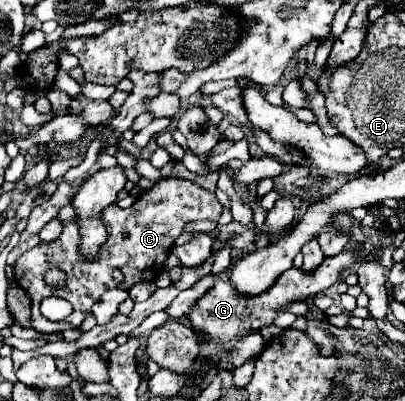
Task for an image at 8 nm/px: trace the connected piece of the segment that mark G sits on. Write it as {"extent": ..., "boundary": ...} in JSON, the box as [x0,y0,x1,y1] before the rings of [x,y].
{"extent":[189,249,357,341],"boundary":[[[345,249],[339,255],[325,257],[323,263],[315,271],[305,273],[301,267],[291,267],[283,275],[279,275],[279,279],[263,295],[255,295],[255,297],[241,295],[229,281],[215,283],[215,287],[211,287],[211,291],[207,291],[207,295],[199,299],[199,303],[193,307],[189,321],[193,329],[197,329],[201,335],[209,339],[219,339],[219,341],[241,339],[249,331],[257,331],[265,325],[271,325],[281,309],[287,309],[293,303],[307,301],[315,297],[317,293],[327,291],[333,283],[339,281],[341,273],[355,263],[357,263],[357,257],[353,257],[353,251]]]}

